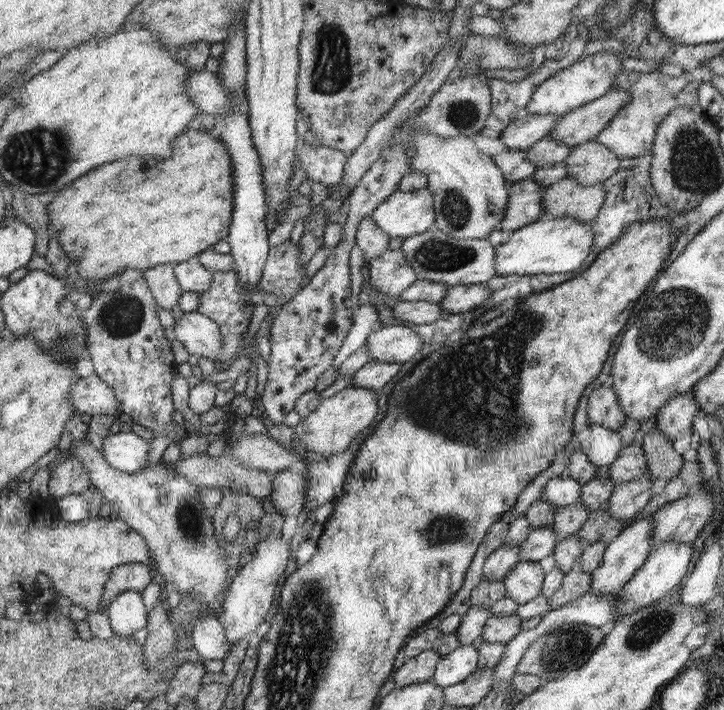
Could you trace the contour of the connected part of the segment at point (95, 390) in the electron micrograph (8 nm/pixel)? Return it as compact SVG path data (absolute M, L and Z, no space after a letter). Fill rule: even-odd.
M98 375L82 377L71 384L68 399L75 408L77 415L90 414L90 416L107 414L120 416L121 405L114 397L111 386L108 386Z

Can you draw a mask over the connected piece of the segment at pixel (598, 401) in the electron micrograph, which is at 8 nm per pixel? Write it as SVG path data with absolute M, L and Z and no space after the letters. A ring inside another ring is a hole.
M604 384L590 394L587 404L588 424L605 426L614 432L626 422L627 415L619 405L619 398L610 386Z

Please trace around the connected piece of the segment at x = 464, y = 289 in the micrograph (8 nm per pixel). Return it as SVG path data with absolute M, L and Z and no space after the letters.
M485 283L451 286L447 288L439 305L444 311L459 315L480 306L491 292Z

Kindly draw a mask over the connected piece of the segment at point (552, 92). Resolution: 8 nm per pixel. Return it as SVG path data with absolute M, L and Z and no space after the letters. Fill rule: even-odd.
M612 51L584 56L539 84L530 102L526 104L525 114L552 114L558 117L567 115L576 108L605 96L614 87L616 75L622 70L621 59Z

